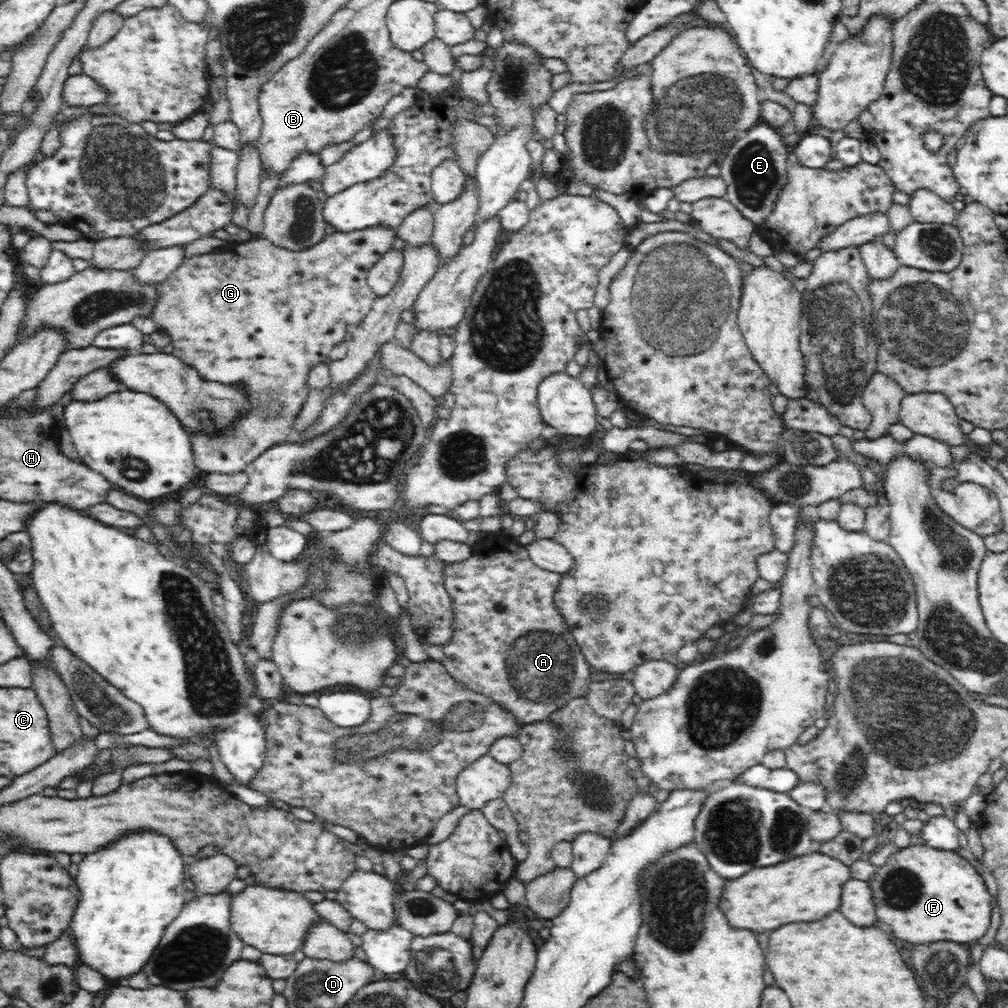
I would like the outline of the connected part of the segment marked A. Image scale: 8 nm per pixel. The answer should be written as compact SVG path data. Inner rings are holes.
M501 532L476 542L472 556L466 560L443 566L443 587L451 596L456 630L452 640L441 648L445 654L442 663L458 682L507 708L521 724L548 719L569 700L584 697L591 684L591 666L556 608L554 595L560 576L532 563L524 546Z

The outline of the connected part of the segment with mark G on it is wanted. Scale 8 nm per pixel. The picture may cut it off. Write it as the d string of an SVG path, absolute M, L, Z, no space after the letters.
M370 227L364 230L352 232L336 231L327 235L322 241L317 242L315 246L302 251L292 251L282 249L272 245L270 240L263 237L253 237L252 240L242 243L240 252L238 248L226 252L226 254L200 254L191 258L185 258L179 268L176 268L167 280L155 286L156 292L159 293L159 300L151 313L151 319L157 324L158 328L164 329L170 344L172 345L172 355L184 356L184 360L188 360L188 364L196 364L196 368L200 368L200 372L204 372L204 376L208 376L208 382L219 382L220 384L235 384L236 388L244 391L244 397L250 410L240 412L232 426L224 428L224 434L220 436L210 436L207 438L203 431L188 431L188 438L191 441L191 450L193 460L195 461L196 470L198 473L205 474L236 474L245 472L245 468L254 460L260 453L274 445L279 445L286 442L290 430L293 428L295 420L298 418L300 409L303 407L304 401L309 393L308 374L313 366L326 362L330 352L336 344L346 341L345 336L348 326L359 325L372 309L374 300L377 296L374 294L372 287L369 287L367 282L367 273L376 265L380 258L390 251L390 246L396 238L396 232L392 232L392 228L386 227Z

